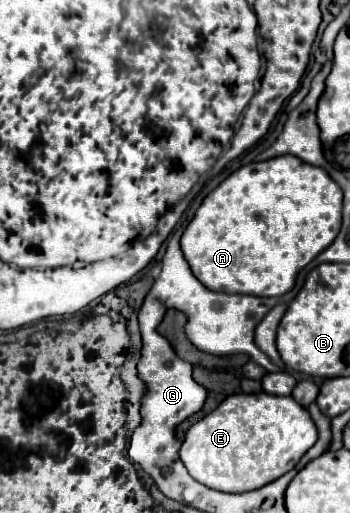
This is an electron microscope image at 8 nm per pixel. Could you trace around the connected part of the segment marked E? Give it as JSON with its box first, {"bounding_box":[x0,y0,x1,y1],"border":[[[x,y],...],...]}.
{"bounding_box":[181,392,317,492],"border":[[[241,392],[241,394],[227,396],[211,414],[207,414],[203,420],[199,420],[187,430],[187,438],[181,446],[181,462],[185,464],[187,472],[207,488],[225,484],[225,486],[217,486],[217,490],[249,492],[289,472],[315,442],[317,442],[317,428],[309,412],[301,404],[297,404],[291,396],[273,396],[265,392],[257,392],[257,394]]]}

